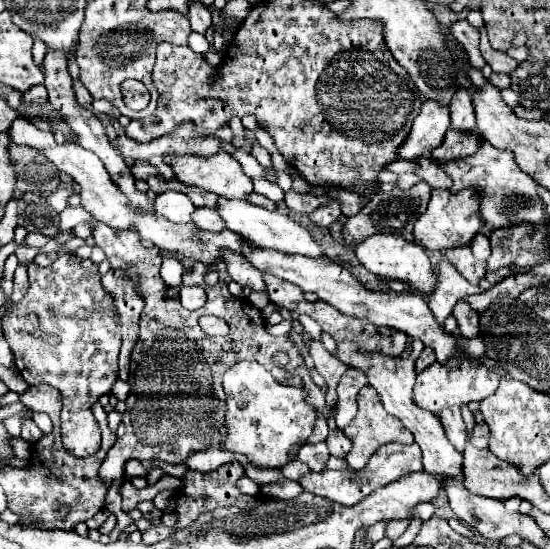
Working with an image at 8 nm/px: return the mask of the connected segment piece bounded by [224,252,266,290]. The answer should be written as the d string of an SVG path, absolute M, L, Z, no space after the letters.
M226 252L226 266L228 266L228 274L234 282L238 282L242 288L250 288L250 290L266 290L264 280L262 280L262 272L258 272L252 264L246 264L246 260L242 260L242 256L234 256L234 252Z

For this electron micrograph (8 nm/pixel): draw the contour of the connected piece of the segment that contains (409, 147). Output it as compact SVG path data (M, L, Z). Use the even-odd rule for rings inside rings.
M424 100L406 142L398 150L398 156L404 160L428 156L434 148L438 148L438 144L442 144L448 128L450 106L442 108L442 104L434 104L434 100Z

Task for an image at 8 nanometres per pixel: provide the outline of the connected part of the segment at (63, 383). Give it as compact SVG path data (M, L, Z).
M64 252L58 254L54 264L48 268L30 264L28 278L30 288L26 296L18 304L12 304L2 318L2 332L12 348L16 366L24 378L36 374L36 370L42 372L40 382L28 382L30 386L50 384L60 390L64 402L80 400L84 406L90 408L102 394L112 390L112 384L118 378L118 352L122 342L122 334L118 332L118 312L114 308L114 298L100 284L98 264L88 258L84 260Z

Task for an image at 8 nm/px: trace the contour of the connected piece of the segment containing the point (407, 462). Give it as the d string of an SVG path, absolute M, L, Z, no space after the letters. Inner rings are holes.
M386 444L382 446L368 462L368 466L356 474L350 472L342 472L342 470L324 470L324 472L308 472L304 474L298 484L304 488L304 492L328 498L332 502L344 504L344 506L354 506L358 504L362 498L366 498L370 492L374 492L376 488L382 488L394 480L398 480L400 476L408 474L408 472L416 472L422 470L422 458L420 458L420 448L418 444L412 446L404 446L404 444Z

